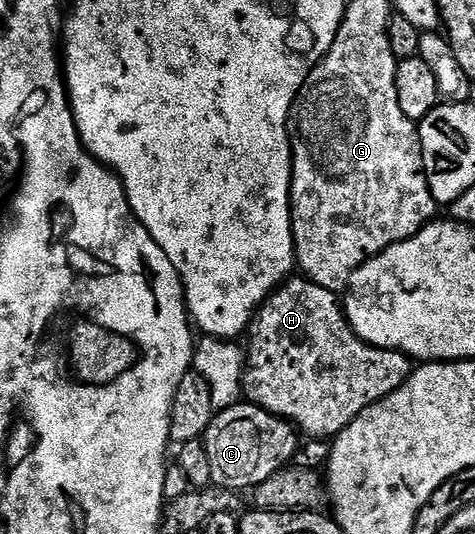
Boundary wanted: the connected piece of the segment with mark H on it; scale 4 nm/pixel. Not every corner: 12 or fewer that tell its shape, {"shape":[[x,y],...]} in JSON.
{"shape":[[288,278],[246,332],[243,395],[334,437],[413,363]]}

